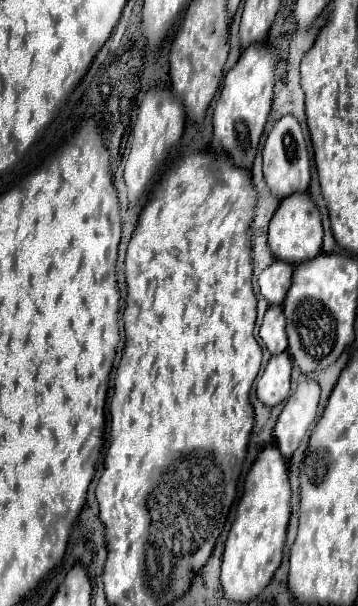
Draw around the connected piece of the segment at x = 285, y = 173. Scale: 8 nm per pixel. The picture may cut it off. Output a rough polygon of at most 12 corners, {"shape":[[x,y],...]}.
{"shape":[[284,115],[268,133],[264,179],[284,199],[310,185],[300,123]]}

